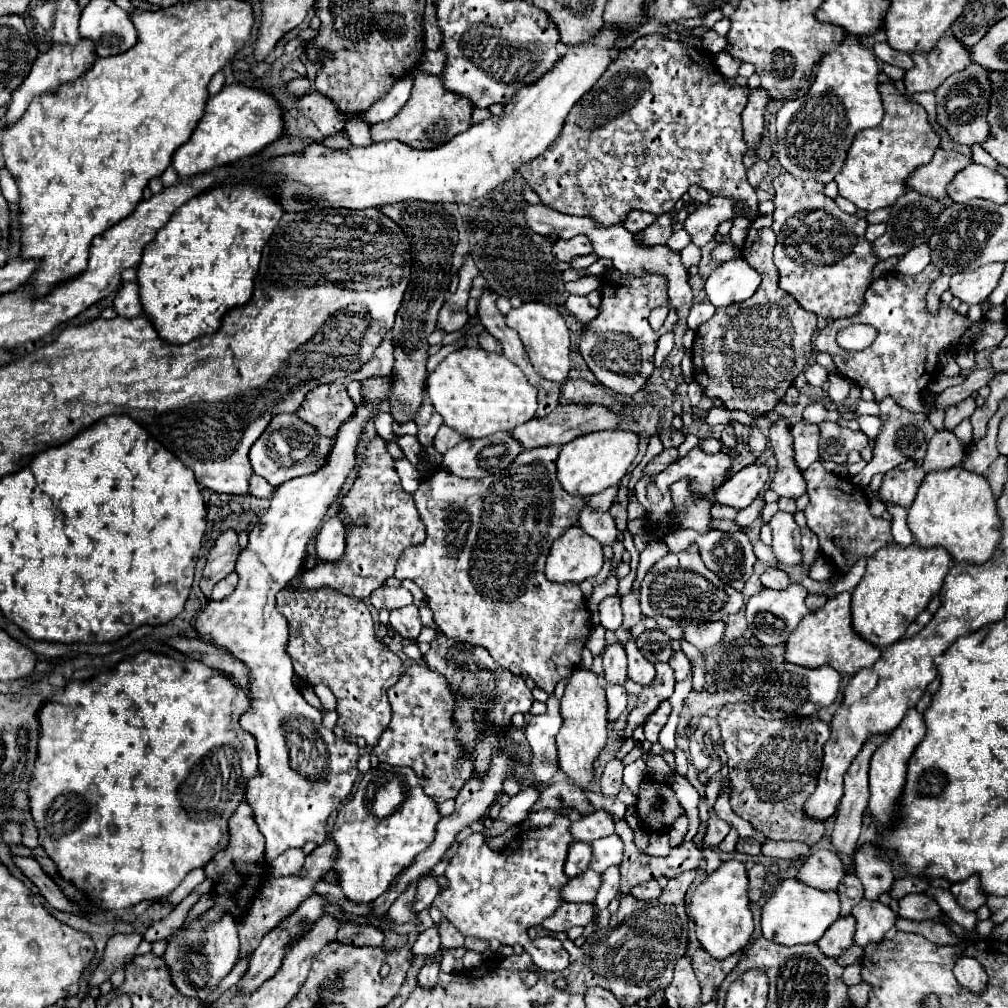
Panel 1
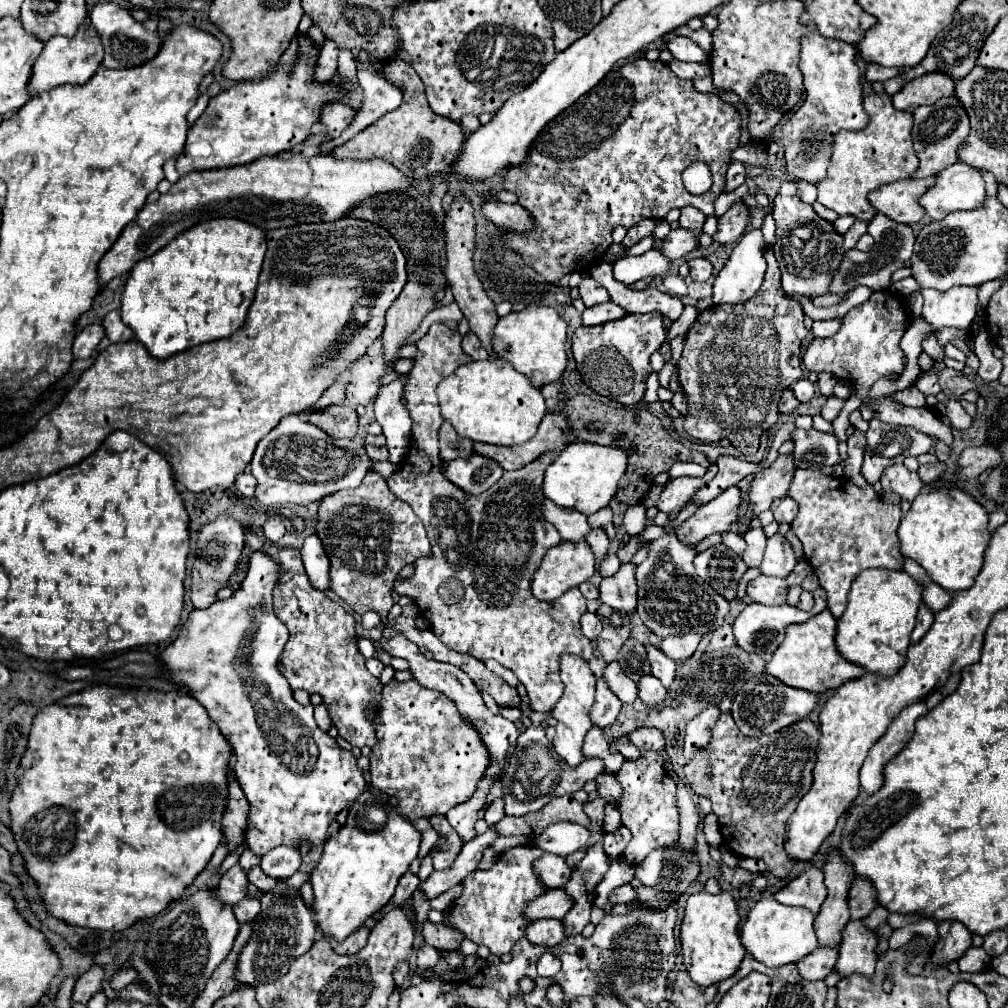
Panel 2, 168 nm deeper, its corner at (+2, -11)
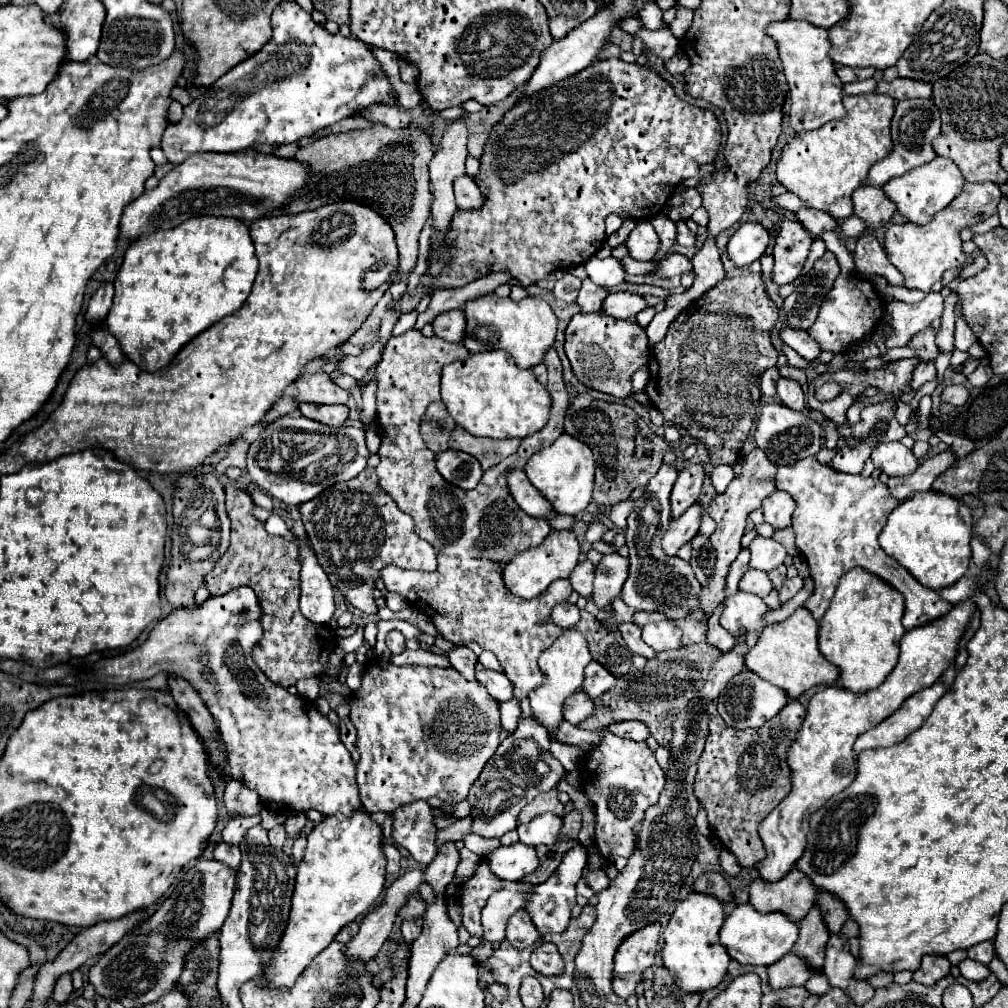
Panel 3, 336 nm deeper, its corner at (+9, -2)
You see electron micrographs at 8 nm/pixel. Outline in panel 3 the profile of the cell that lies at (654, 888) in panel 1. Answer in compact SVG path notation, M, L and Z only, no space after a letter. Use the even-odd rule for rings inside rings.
M586 865L586 869L584 869L582 877L584 877L584 881L588 883L588 887L594 889L594 893L606 889L608 883L610 883L610 879L606 877L606 873L604 873L602 869L592 869L592 867L588 867L588 865Z

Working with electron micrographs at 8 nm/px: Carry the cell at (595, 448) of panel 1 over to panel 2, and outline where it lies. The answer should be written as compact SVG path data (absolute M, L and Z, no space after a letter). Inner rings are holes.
M579 440L575 444L569 444L557 456L557 460L545 470L543 492L555 504L565 508L575 508L589 516L609 504L613 494L617 492L617 484L625 468L627 468L627 452L623 448L615 446L607 448Z

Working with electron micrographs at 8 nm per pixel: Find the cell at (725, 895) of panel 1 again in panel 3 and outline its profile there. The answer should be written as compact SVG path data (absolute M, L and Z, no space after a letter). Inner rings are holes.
M690 893L676 905L674 913L670 915L670 921L662 933L664 945L660 953L664 967L668 969L668 973L672 973L672 979L682 991L704 993L708 989L714 989L724 979L730 957L728 951L718 941L722 921L724 921L722 903L710 895L700 893Z

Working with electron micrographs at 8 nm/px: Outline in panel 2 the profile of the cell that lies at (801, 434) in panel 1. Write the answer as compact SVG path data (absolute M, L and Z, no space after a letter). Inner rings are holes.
M791 454L779 456L771 468L763 470L755 476L749 490L749 514L741 516L739 524L741 530L749 528L749 522L753 516L761 514L763 510L769 510L771 502L779 496L787 496L787 488L791 486L791 476L795 476L795 458Z

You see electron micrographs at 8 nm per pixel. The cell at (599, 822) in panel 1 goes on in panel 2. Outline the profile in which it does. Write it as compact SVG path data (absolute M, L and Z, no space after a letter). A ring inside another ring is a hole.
M559 822L559 824L551 824L551 828L545 828L543 834L539 834L533 844L537 848L543 848L545 852L557 854L557 856L569 856L581 848L587 846L591 838L591 830L579 824L567 824L567 822Z

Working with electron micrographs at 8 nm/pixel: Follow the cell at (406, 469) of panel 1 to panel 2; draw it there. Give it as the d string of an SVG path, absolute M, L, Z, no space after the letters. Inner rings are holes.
M287 416L259 442L251 460L251 474L257 478L255 498L267 508L287 502L309 504L329 496L331 492L359 486L371 464L385 480L389 480L397 468L397 464L373 462L365 454L365 448L353 440L335 440L317 426L305 424L297 416Z

